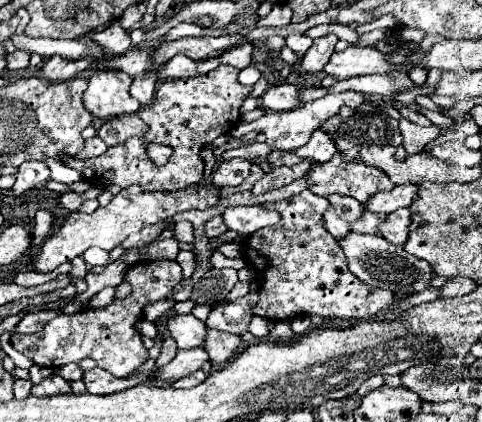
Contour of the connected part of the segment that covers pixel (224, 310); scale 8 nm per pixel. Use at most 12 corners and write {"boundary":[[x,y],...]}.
{"boundary":[[258,292],[219,305],[205,325],[211,329],[247,333]]}

